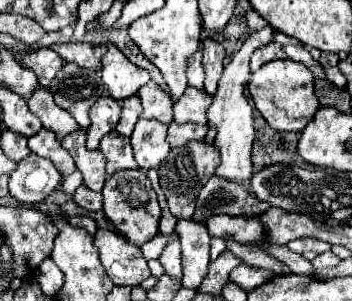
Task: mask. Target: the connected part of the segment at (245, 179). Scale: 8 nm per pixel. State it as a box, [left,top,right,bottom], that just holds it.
[208,26,276,190]

